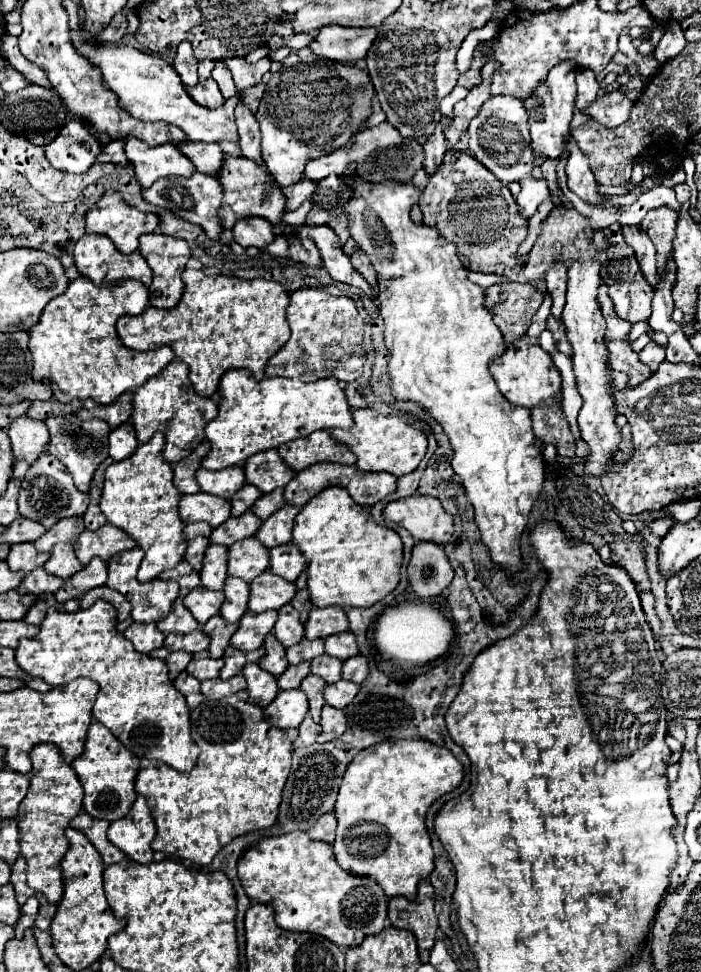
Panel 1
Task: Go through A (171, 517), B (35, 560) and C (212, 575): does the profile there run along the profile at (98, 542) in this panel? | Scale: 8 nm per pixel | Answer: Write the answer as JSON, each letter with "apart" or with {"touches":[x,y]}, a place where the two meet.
{"A":{"touches":[125,532]},"B":"apart","C":"apart"}

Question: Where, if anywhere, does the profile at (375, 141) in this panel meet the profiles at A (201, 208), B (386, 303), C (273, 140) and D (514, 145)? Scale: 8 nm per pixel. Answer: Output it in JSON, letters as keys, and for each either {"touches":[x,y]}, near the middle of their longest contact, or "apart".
{"A":"apart","B":{"touches":[372,180]},"C":{"touches":[327,153]},"D":"apart"}

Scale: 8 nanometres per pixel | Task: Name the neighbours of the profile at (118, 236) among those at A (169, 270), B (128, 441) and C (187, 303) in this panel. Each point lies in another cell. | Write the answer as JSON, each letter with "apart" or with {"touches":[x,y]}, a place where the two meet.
{"A":{"touches":[141,235]},"B":"apart","C":"apart"}

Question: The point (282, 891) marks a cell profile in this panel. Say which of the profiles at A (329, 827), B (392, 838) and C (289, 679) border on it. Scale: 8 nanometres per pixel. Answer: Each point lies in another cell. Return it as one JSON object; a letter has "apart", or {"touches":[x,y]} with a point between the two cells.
{"A":{"touches":[317,839]},"B":{"touches":[358,875]},"C":"apart"}

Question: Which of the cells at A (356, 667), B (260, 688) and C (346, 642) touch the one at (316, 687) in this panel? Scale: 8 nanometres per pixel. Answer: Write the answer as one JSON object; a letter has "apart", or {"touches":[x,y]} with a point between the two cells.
{"A":"apart","B":"apart","C":"apart"}

